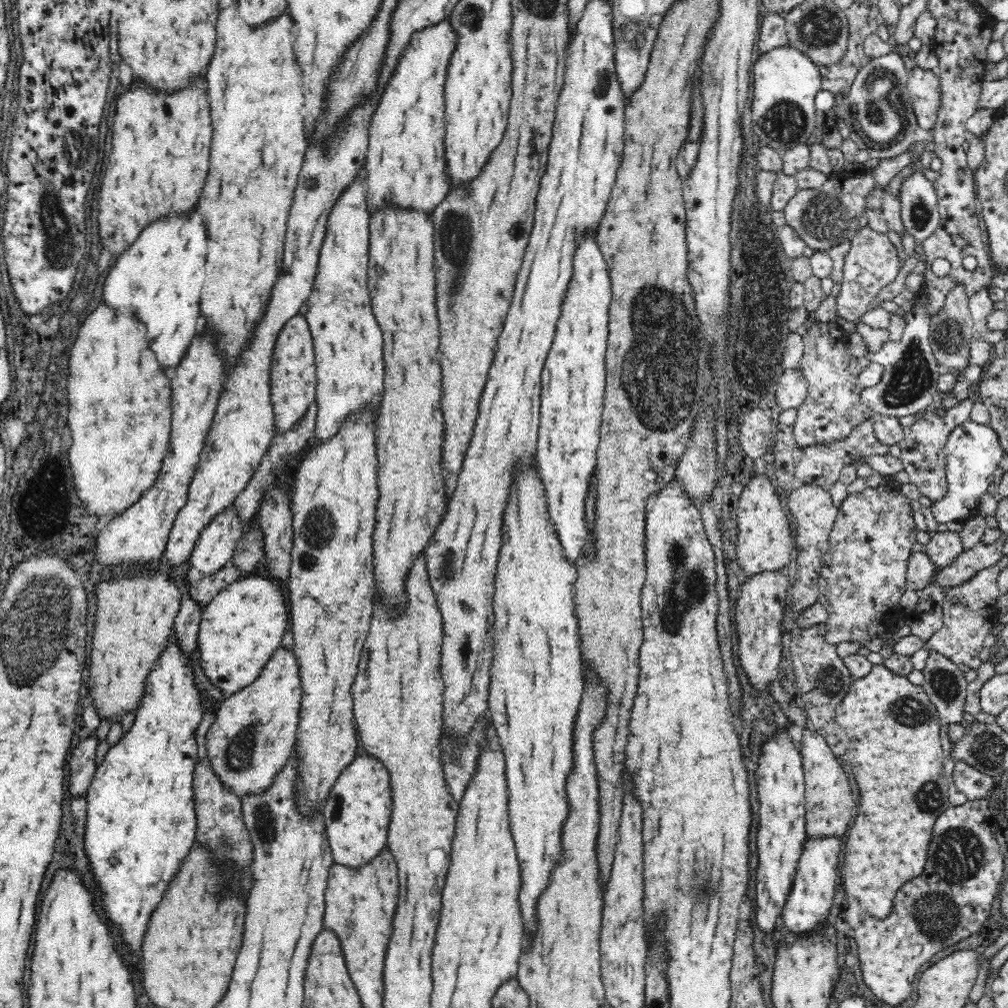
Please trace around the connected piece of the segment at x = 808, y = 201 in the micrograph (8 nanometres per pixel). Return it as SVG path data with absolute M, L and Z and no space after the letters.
M835 170L835 172L824 182L821 188L808 188L808 190L798 190L795 196L784 208L784 218L786 225L794 228L797 235L810 246L814 251L828 251L834 246L844 242L850 242L851 238L859 230L864 222L866 210L866 200L872 192L876 190L875 180L869 171L866 174L857 170Z

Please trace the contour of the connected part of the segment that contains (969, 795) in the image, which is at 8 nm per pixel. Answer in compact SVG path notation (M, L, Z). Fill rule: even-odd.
M965 762L955 763L953 781L956 790L962 792L967 800L985 799L994 784L992 776L980 772Z

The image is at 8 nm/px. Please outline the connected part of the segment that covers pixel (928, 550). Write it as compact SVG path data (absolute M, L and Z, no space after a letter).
M948 530L930 533L930 542L924 545L924 552L939 570L950 566L962 554L963 546L959 534Z

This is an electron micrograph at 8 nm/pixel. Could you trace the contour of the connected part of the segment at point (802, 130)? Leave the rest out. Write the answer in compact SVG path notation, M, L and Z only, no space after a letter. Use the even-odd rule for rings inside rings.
M786 45L761 53L753 67L751 122L759 142L779 152L806 145L816 124L814 97L820 92L822 82L819 66L803 52Z

